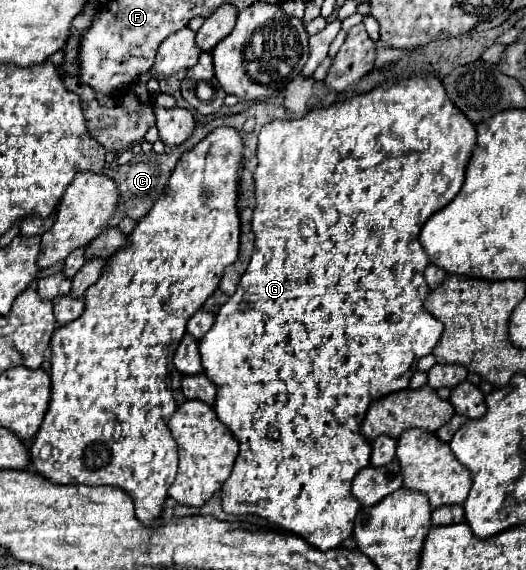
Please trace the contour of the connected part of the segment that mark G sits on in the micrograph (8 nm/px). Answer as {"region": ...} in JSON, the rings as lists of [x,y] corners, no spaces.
{"region":[[[411,72],[403,80],[385,82],[371,92],[355,94],[353,98],[339,100],[327,108],[313,108],[299,120],[273,120],[261,128],[257,146],[259,164],[253,176],[257,192],[257,206],[253,212],[255,250],[239,280],[237,292],[221,306],[215,316],[215,324],[205,338],[199,340],[205,376],[217,386],[217,418],[233,432],[241,446],[233,472],[221,488],[221,504],[225,512],[237,516],[257,514],[267,518],[283,530],[301,536],[311,546],[319,546],[319,550],[331,550],[351,536],[353,518],[361,508],[361,504],[351,496],[351,482],[355,474],[369,464],[371,456],[371,444],[359,434],[363,416],[373,400],[409,388],[409,380],[417,370],[419,358],[431,354],[443,334],[443,324],[425,308],[429,286],[423,272],[429,258],[419,244],[419,232],[421,224],[425,224],[431,214],[447,206],[461,190],[475,142],[475,126],[451,102],[451,98],[447,98],[445,86],[437,72]]]}

